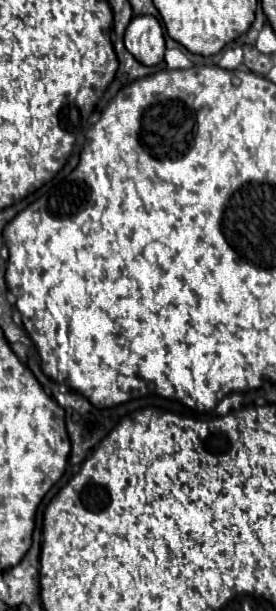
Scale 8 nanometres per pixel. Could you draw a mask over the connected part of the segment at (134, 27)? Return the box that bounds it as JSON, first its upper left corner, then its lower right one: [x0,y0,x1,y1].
[124,16,164,66]

